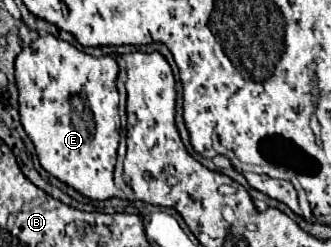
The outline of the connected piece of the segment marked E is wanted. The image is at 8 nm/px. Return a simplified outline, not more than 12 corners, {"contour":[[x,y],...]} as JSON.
{"contour":[[54,35],[16,57],[40,165],[116,197],[112,65]]}

